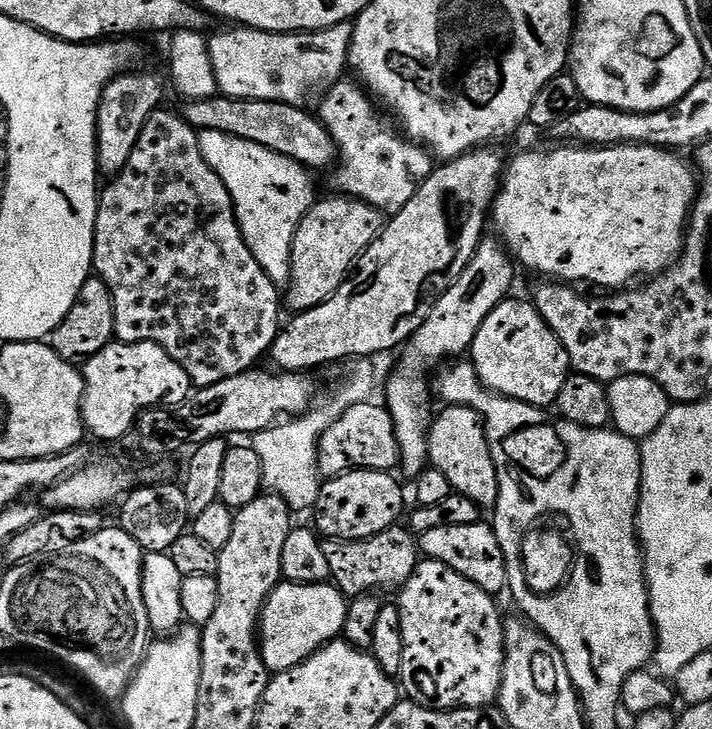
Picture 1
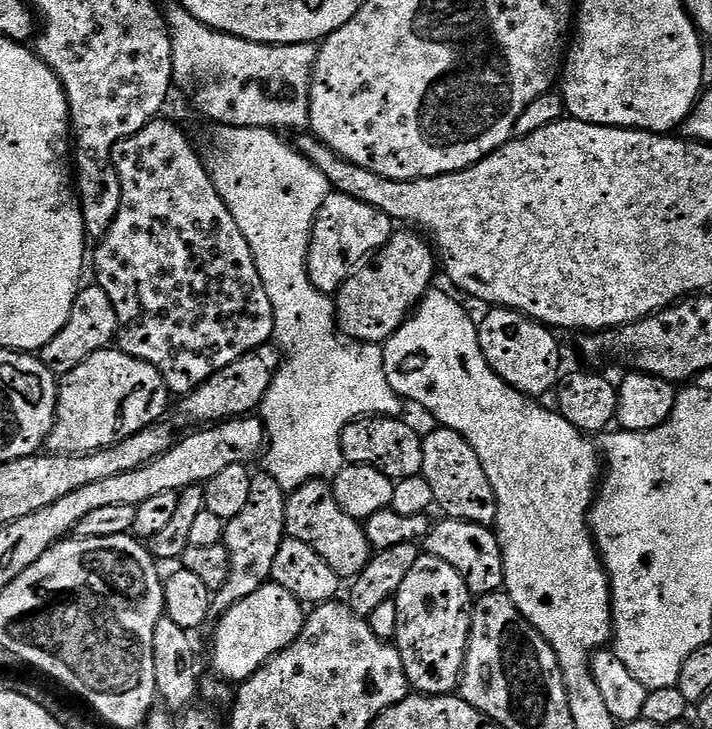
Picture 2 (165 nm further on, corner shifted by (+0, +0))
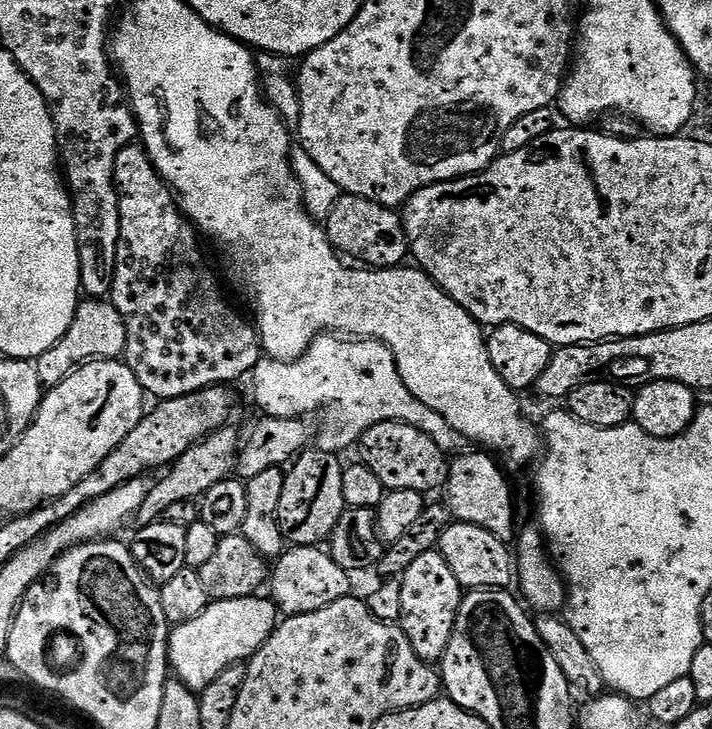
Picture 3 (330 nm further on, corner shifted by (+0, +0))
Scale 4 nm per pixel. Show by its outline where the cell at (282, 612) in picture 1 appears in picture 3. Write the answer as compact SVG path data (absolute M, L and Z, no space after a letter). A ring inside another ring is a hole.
M263 595L246 598L230 598L214 600L209 603L198 618L190 618L190 622L177 624L168 633L168 662L175 679L199 694L226 666L251 660L267 640L278 623L278 609L271 599Z

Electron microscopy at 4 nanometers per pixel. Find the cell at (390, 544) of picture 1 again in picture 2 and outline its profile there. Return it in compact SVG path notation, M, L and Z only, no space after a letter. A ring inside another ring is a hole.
M311 480L298 490L287 493L284 509L286 510L285 533L293 540L306 542L306 546L310 546L310 550L314 550L314 554L318 554L318 558L322 558L326 562L326 566L330 566L330 570L334 570L334 574L340 576L341 581L355 581L356 576L366 570L374 555L374 549L366 538L363 523L355 520L350 514L346 514L346 510L342 510L342 506L338 506L329 481Z

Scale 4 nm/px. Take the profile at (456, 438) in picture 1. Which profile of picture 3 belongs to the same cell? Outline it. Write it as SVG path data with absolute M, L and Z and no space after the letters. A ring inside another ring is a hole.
M461 451L461 456L453 464L451 461L447 465L442 485L443 503L452 513L453 521L482 526L482 530L490 530L490 534L500 540L511 541L518 532L518 527L512 521L516 516L516 508L512 505L512 488L508 485L503 470L495 464L497 461L487 451L472 451L476 452Z

